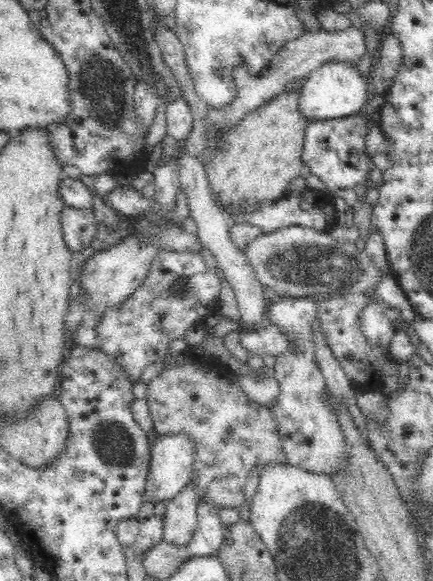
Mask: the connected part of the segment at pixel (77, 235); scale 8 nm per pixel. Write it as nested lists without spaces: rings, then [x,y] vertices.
[[[65,206],[62,210],[62,232],[68,248],[80,252],[92,244],[101,222],[93,211]]]

